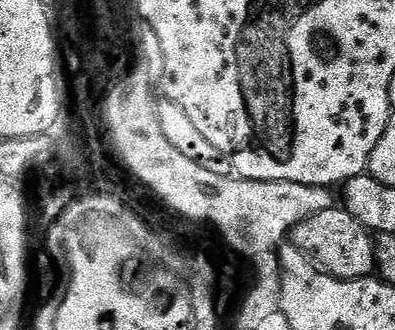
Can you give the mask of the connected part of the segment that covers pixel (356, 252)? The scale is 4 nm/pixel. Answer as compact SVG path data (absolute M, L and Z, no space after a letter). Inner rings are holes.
M342 206L313 214L313 218L307 218L292 230L289 240L294 247L300 248L307 255L307 259L316 268L338 280L359 280L376 271L372 233Z

